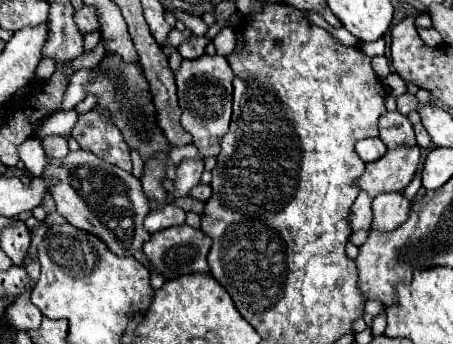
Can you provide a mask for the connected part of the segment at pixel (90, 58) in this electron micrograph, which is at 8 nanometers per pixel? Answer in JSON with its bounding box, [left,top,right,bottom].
[65,39,105,81]

